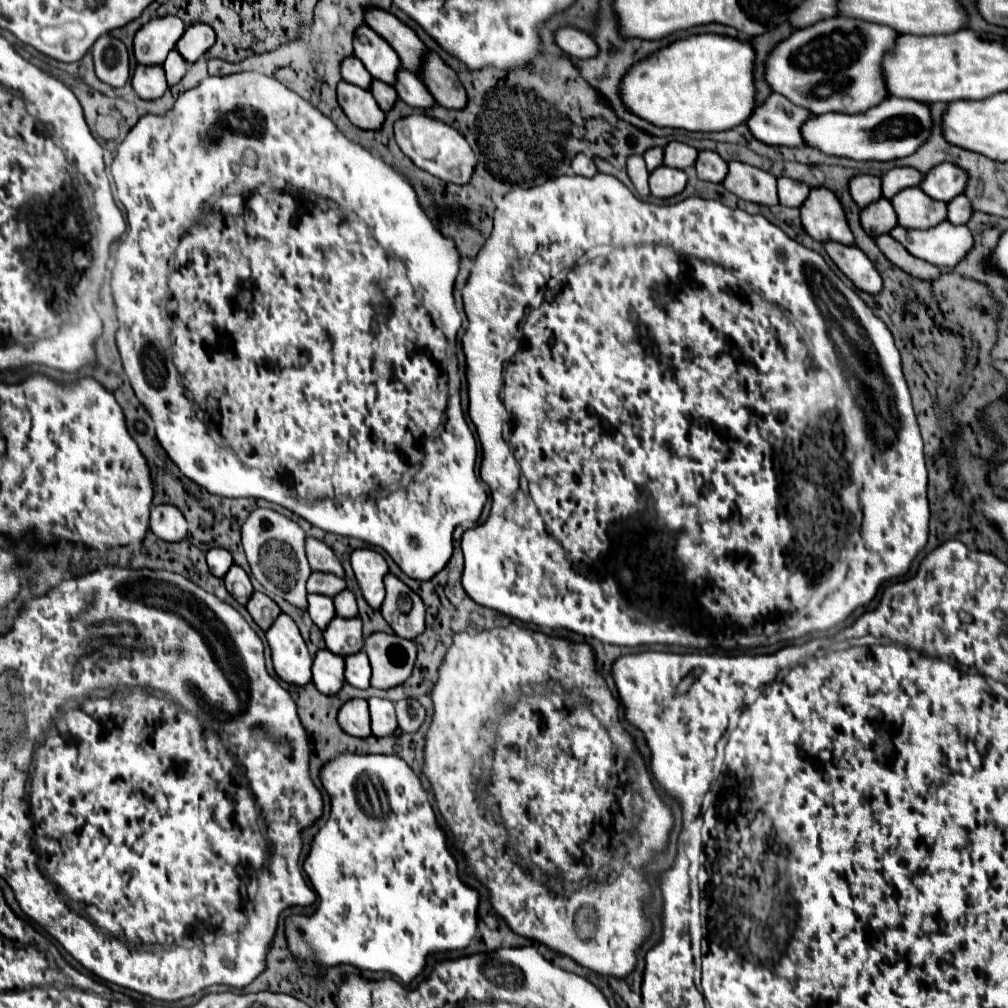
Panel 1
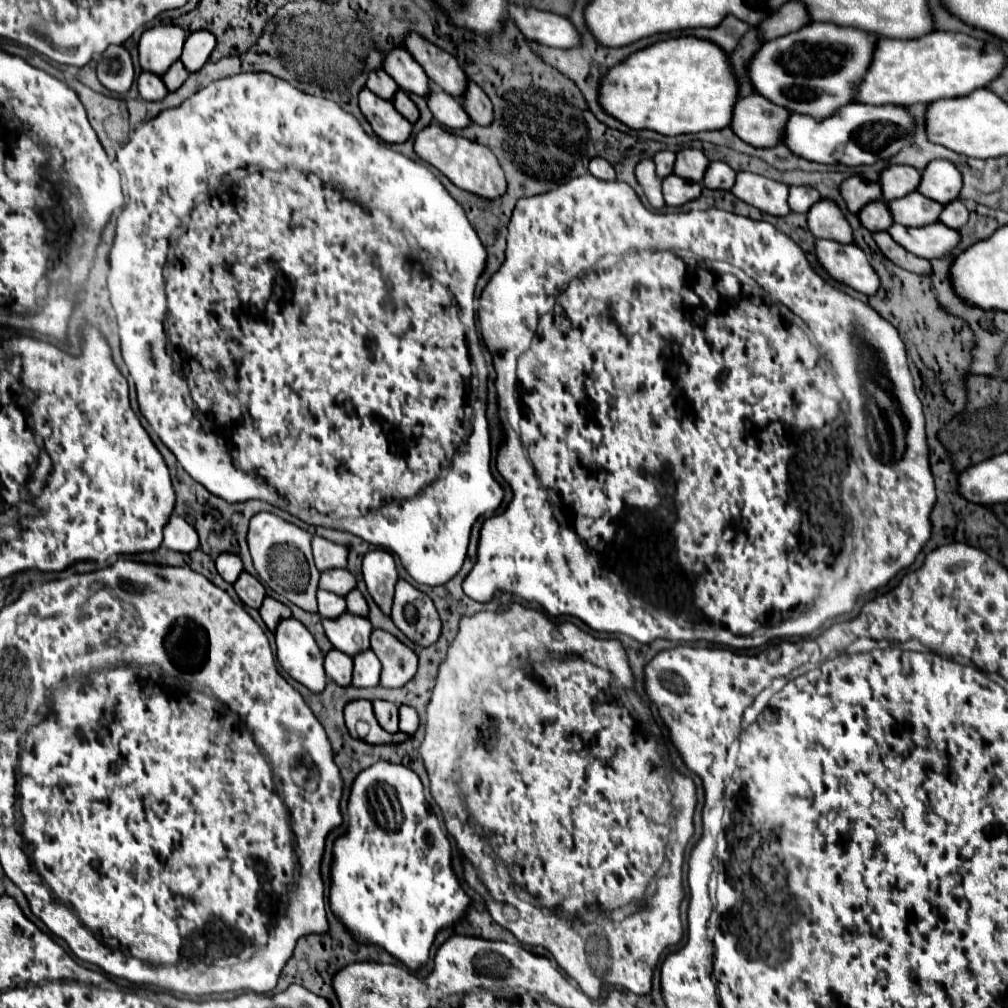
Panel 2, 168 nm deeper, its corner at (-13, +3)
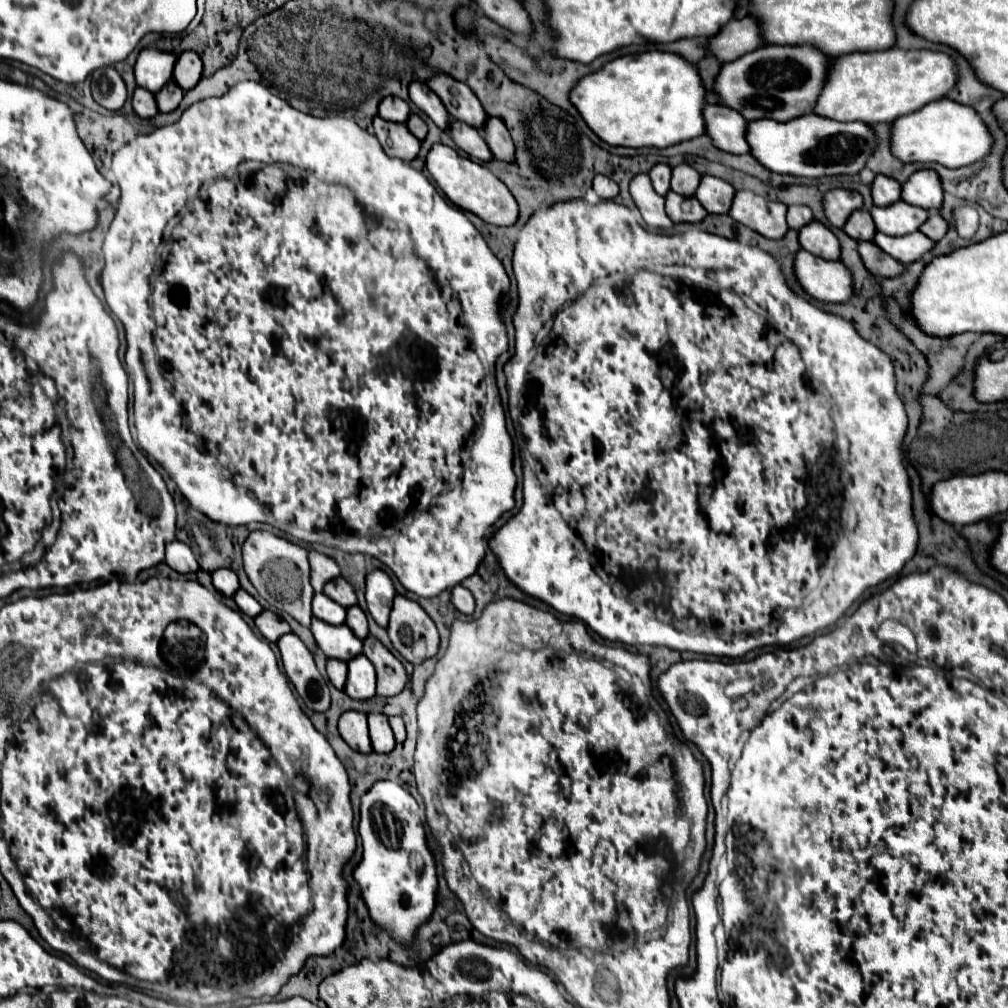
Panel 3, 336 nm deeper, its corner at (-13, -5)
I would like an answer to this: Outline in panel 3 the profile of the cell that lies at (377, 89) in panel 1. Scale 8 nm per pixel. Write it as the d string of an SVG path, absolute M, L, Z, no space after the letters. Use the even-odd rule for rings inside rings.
M412 113L412 115L408 117L406 125L408 125L408 129L410 129L410 131L420 139L420 141L426 137L426 131L428 131L428 129L426 129L426 123L424 123L418 115L414 115L414 113Z

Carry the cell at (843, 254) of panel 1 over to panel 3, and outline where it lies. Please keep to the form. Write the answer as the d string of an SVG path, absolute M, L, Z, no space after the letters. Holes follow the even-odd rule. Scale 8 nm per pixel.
M804 249L794 261L800 285L818 301L846 303L854 293L854 277L842 261L824 261Z

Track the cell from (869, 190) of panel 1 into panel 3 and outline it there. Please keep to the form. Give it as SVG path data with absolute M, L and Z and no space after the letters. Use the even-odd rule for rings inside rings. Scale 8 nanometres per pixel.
M832 189L824 195L824 211L834 227L842 227L848 221L848 217L862 207L864 207L864 199L858 191Z

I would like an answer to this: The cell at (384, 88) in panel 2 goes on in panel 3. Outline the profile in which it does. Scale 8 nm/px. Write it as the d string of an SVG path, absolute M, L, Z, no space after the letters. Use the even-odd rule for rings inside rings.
M384 97L378 105L378 115L384 117L386 121L394 121L394 123L406 123L408 115L410 115L410 107L406 101L402 101L400 97Z

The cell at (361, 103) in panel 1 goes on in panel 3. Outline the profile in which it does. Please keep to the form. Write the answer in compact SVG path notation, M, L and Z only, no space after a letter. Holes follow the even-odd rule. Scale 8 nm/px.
M374 117L372 121L376 137L382 145L382 149L390 155L390 157L398 157L402 161L412 161L418 151L420 151L420 141L416 137L412 137L412 133L408 131L406 125L400 123L390 123L384 121L382 117Z

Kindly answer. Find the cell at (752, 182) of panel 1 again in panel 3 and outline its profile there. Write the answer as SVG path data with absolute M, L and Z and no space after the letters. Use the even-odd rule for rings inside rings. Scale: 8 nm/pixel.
M736 191L732 199L732 213L728 215L770 239L780 239L788 231L786 205L768 201L752 191Z

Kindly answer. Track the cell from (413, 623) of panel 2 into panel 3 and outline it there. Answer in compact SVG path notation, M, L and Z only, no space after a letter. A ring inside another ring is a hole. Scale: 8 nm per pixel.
M404 595L394 597L388 635L394 649L414 665L438 653L440 637L434 621L416 601Z

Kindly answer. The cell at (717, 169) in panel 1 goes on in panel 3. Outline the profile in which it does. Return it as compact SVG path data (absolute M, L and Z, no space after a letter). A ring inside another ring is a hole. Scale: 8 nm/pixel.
M704 175L696 191L696 199L704 205L708 213L728 213L734 193L734 187L724 179Z

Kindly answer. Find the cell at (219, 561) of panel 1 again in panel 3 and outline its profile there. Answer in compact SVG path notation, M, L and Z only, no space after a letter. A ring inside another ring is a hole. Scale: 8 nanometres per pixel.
M218 569L218 571L214 571L212 573L212 583L226 597L232 597L240 589L238 575L232 573L232 569Z

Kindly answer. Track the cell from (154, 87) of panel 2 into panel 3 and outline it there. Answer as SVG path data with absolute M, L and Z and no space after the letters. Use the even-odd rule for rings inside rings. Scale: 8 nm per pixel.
M136 87L134 97L132 97L132 107L134 107L136 115L140 115L142 119L152 119L158 113L154 95L148 93L148 89L144 89L144 87Z

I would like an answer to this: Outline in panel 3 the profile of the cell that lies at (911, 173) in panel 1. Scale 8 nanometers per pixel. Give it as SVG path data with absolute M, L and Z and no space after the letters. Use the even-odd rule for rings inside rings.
M876 175L874 183L872 183L872 199L874 199L874 205L878 205L878 207L892 205L892 203L900 201L900 193L902 193L902 183L898 183L892 177Z

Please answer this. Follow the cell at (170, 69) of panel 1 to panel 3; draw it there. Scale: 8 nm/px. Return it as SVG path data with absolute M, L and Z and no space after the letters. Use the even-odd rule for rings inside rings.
M170 79L170 81L164 85L164 89L160 89L160 91L156 93L158 109L164 111L164 113L176 109L176 107L180 105L180 101L182 101L182 95L184 95L184 91L180 89L180 85L176 85L176 81Z

